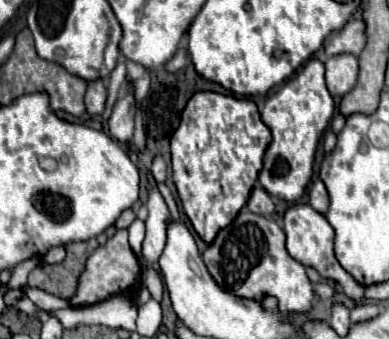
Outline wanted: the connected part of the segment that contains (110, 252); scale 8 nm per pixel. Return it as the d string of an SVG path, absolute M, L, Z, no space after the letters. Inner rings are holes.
M118 229L112 239L108 239L104 245L96 247L90 253L90 257L86 259L84 271L80 273L78 289L68 299L68 303L72 307L92 307L92 305L104 303L116 295L122 295L126 299L134 299L134 295L138 293L138 287L140 287L140 273L142 273L142 269L140 269L138 257L134 255L134 251L128 245L128 231Z

